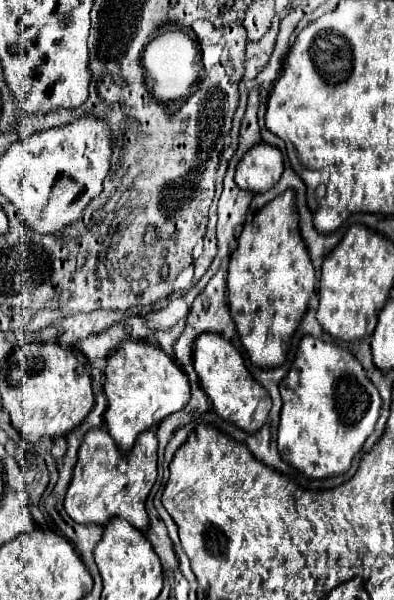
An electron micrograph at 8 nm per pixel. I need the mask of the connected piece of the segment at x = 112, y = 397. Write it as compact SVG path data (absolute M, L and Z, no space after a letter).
M127 339L117 347L111 359L107 359L103 391L107 395L105 427L117 447L125 453L133 447L141 431L159 425L165 417L185 407L189 399L189 379L161 347Z

